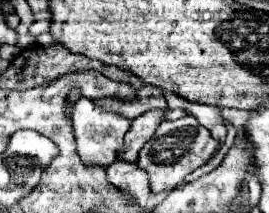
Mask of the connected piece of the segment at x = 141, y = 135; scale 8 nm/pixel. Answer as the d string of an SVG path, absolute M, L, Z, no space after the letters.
M154 109L154 111L148 111L144 115L136 117L134 123L132 123L132 129L124 137L124 149L120 149L118 159L136 161L142 145L154 137L154 131L162 123L162 115L164 115L164 111Z

